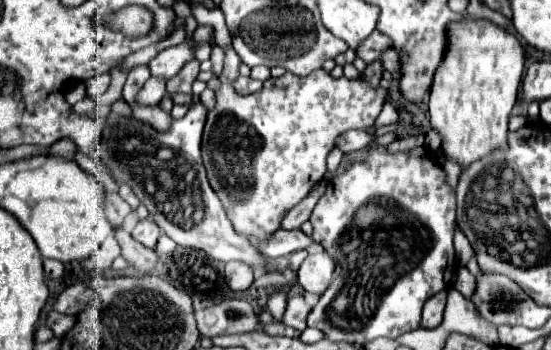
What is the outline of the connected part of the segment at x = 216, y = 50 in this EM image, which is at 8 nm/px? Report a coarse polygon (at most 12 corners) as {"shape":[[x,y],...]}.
{"shape":[[210,38],[214,74],[220,76],[224,52],[216,44],[216,38]]}

